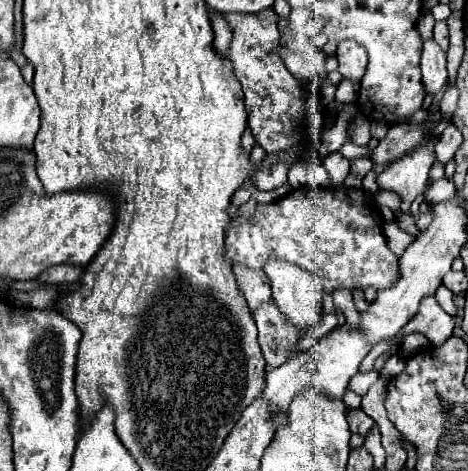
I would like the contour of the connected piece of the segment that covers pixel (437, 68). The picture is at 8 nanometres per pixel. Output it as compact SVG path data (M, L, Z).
M426 40L422 48L422 84L428 94L436 94L444 88L448 80L446 72L446 54L434 44L434 40Z

